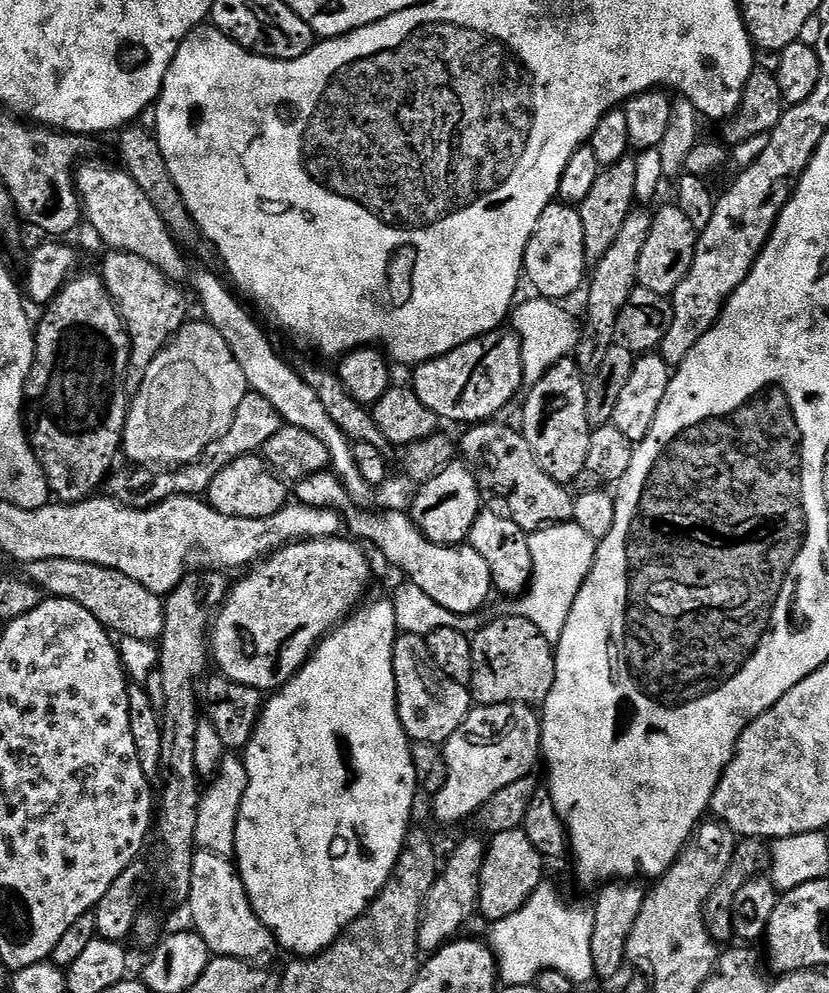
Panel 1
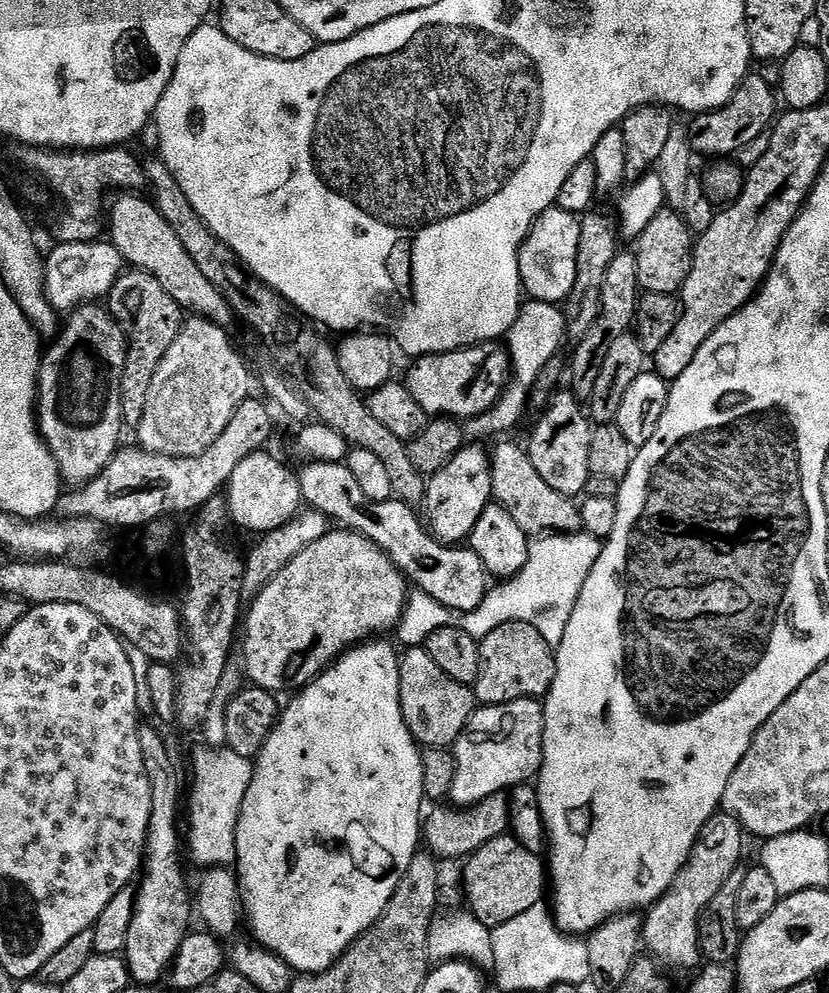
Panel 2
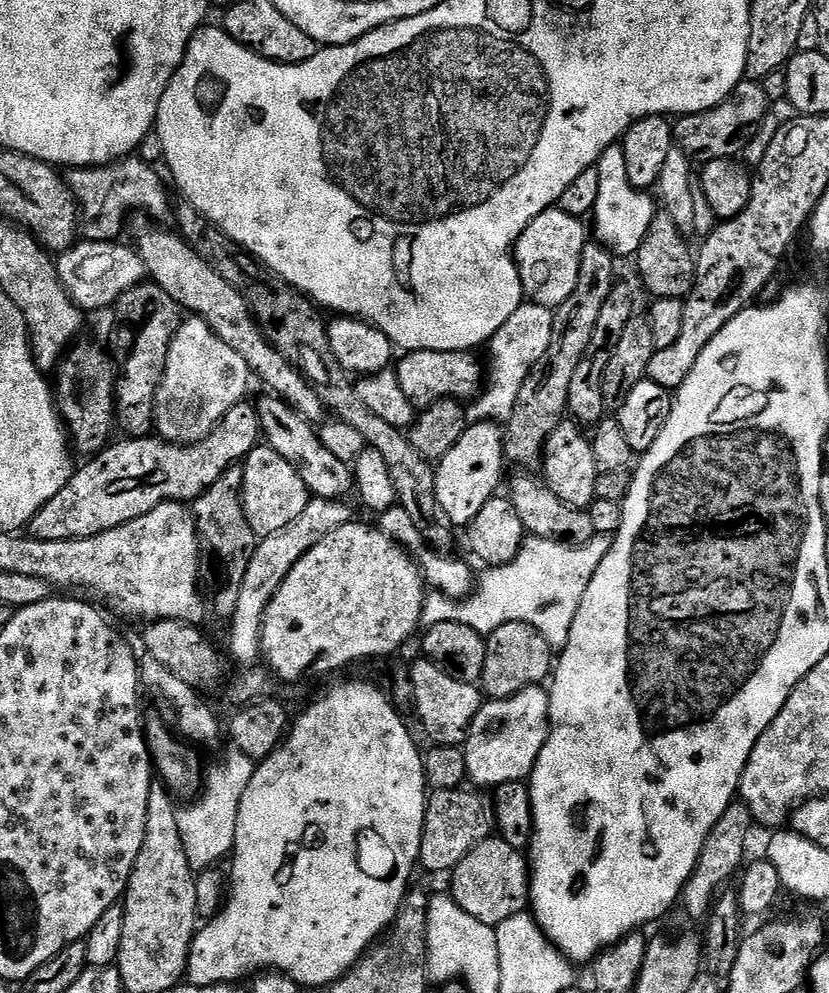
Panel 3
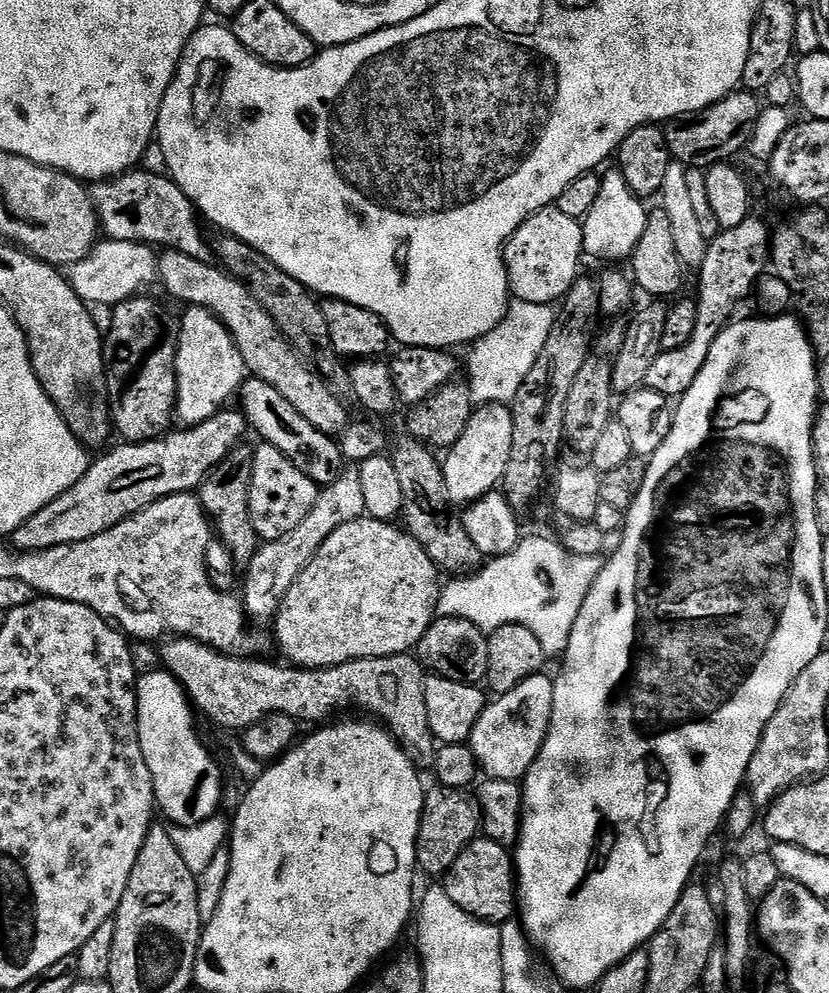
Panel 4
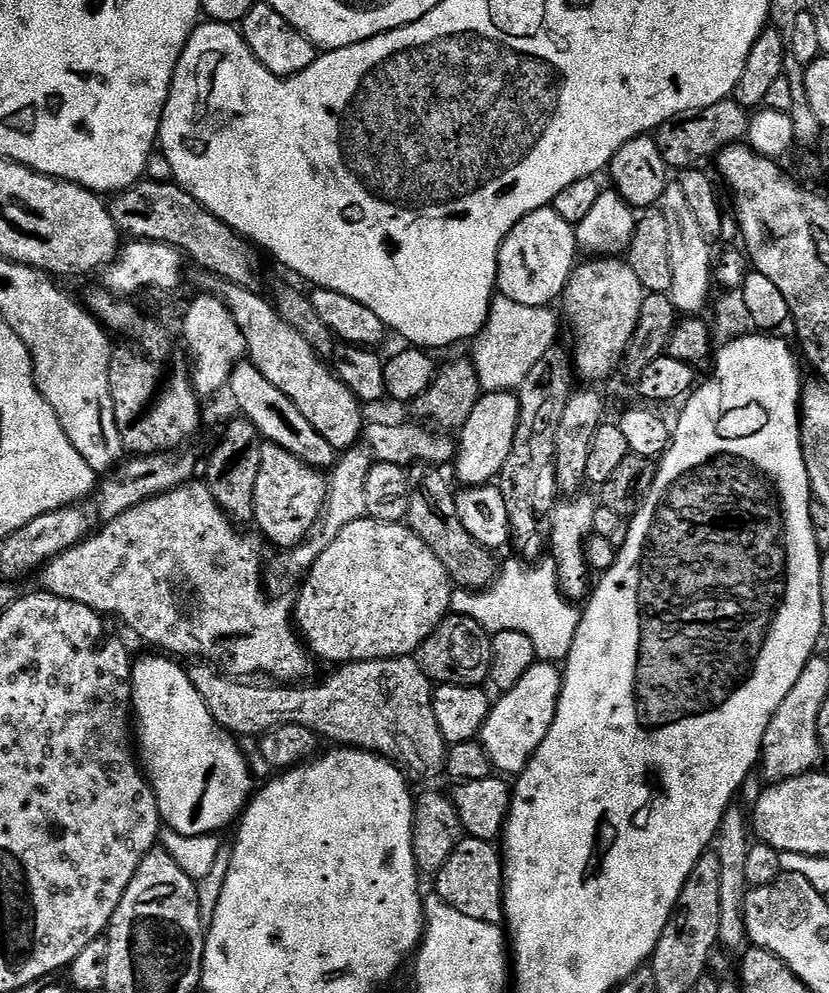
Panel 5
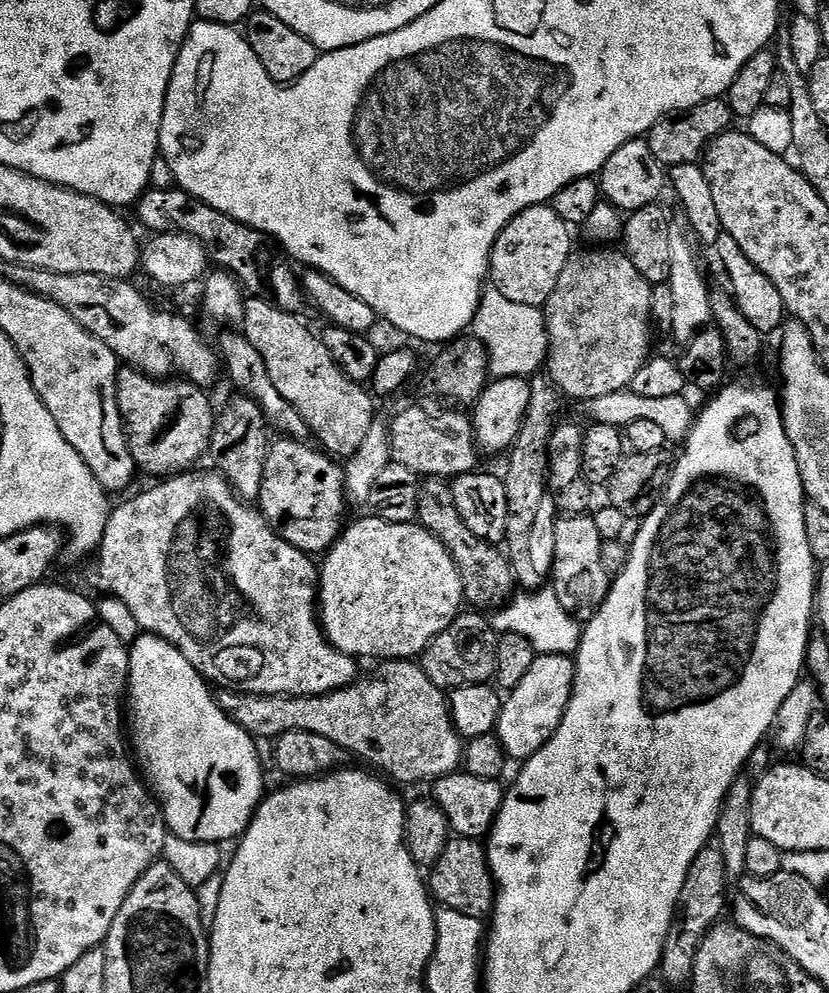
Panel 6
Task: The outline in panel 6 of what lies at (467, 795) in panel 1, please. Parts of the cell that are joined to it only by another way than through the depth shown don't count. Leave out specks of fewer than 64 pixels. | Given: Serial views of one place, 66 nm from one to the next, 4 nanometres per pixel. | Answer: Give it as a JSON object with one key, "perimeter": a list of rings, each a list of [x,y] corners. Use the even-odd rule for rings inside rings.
{"perimeter":[[[537,655],[526,678],[522,678],[522,682],[503,697],[494,735],[509,761],[529,760],[542,750],[542,746],[546,746],[548,739],[558,730],[572,700],[575,677],[576,665],[572,656]]]}

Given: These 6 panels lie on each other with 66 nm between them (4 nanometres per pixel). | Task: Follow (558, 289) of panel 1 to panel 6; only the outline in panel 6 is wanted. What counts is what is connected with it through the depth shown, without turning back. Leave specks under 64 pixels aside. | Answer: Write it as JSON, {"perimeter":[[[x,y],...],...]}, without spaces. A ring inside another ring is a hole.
{"perimeter":[[[539,204],[518,214],[498,234],[492,247],[491,287],[500,290],[503,297],[525,306],[539,308],[547,304],[550,294],[554,294],[554,286],[558,286],[562,266],[566,266],[574,251],[572,232],[548,204]]]}

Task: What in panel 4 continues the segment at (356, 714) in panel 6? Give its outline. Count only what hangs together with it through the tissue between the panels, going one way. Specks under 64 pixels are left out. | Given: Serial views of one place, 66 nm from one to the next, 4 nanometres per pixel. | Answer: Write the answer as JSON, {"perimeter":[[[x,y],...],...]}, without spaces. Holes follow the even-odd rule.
{"perimeter":[[[185,636],[165,639],[159,649],[159,654],[163,667],[188,693],[188,699],[191,700],[195,711],[201,717],[204,715],[206,719],[213,720],[220,728],[243,730],[275,712],[286,714],[297,722],[304,723],[305,720],[306,723],[312,724],[308,726],[316,726],[340,714],[335,714],[335,712],[340,712],[343,708],[369,708],[373,712],[371,715],[395,736],[400,747],[412,759],[413,764],[431,765],[436,756],[438,741],[430,730],[430,720],[426,718],[426,696],[424,694],[426,672],[415,655],[362,658],[342,662],[338,666],[329,668],[297,668],[285,666],[283,663],[280,663],[281,665],[271,664],[270,661],[264,660],[268,658],[228,656],[224,652],[215,652],[210,646]]]}

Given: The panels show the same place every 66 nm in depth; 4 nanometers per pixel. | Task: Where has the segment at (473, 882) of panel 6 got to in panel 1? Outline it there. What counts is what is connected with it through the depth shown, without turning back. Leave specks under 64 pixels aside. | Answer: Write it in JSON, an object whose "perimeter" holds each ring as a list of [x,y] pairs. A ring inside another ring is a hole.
{"perimeter":[[[523,827],[495,833],[484,849],[476,894],[479,915],[484,915],[485,921],[491,922],[510,918],[510,914],[518,914],[518,910],[526,906],[534,890],[538,890],[538,886],[545,883],[544,867],[544,857],[538,854],[538,850],[534,850],[534,844],[525,835]]]}

